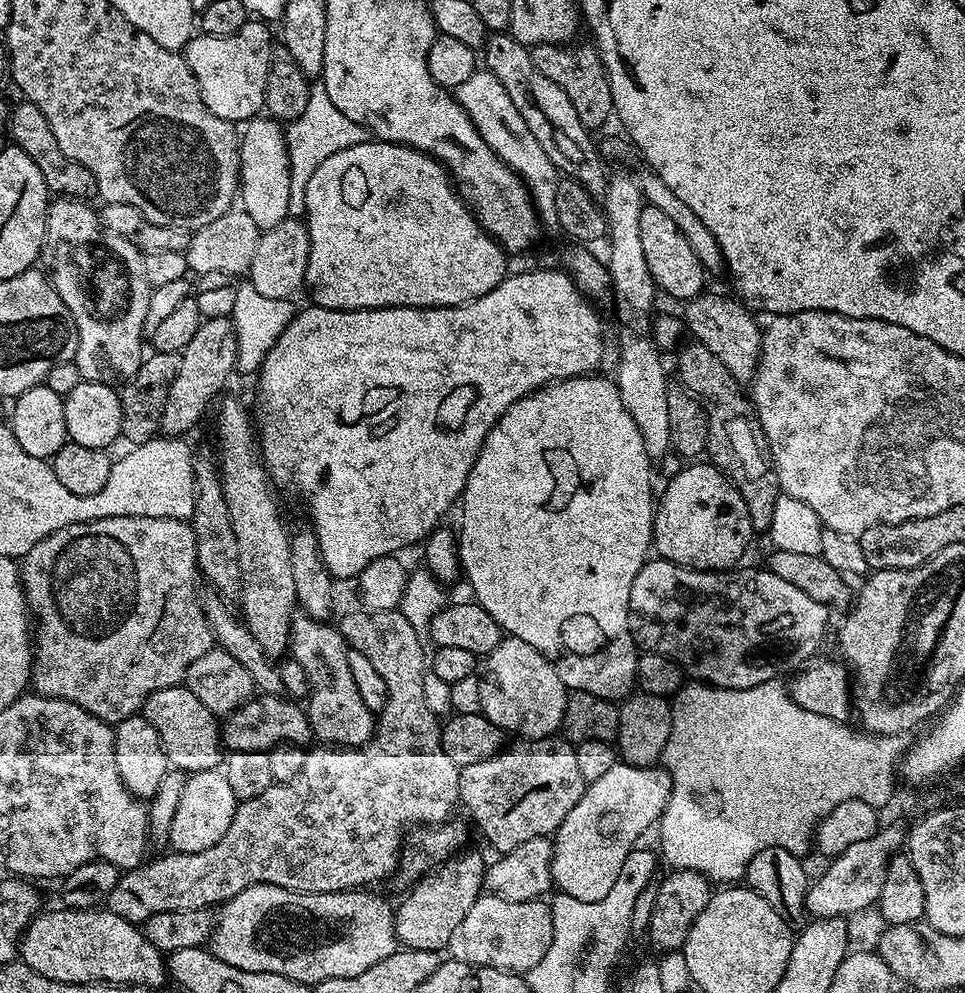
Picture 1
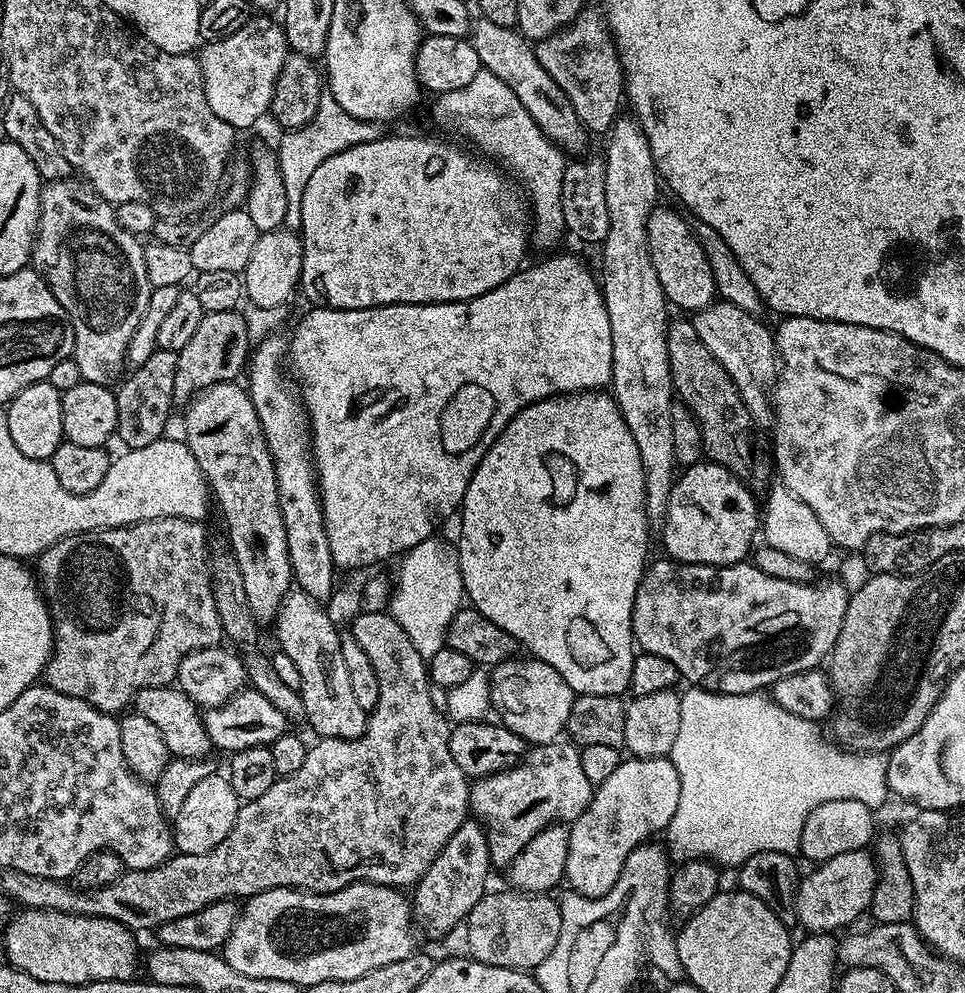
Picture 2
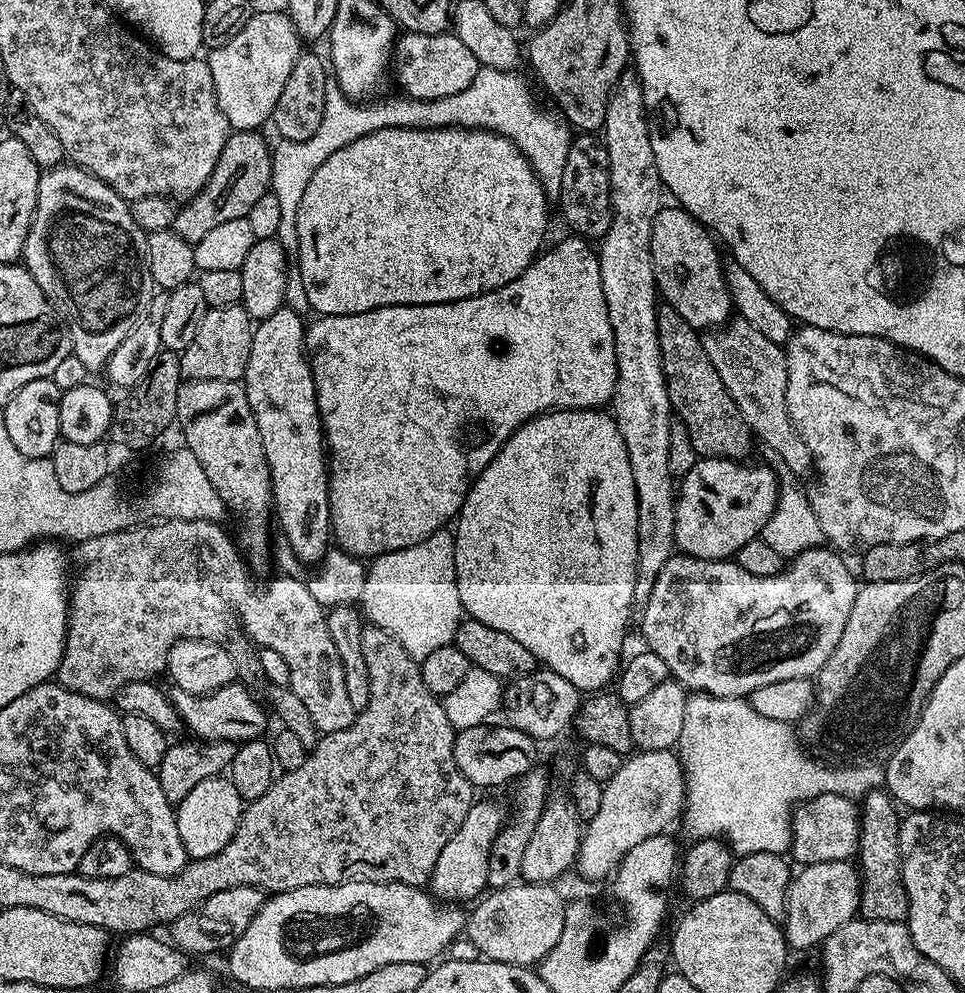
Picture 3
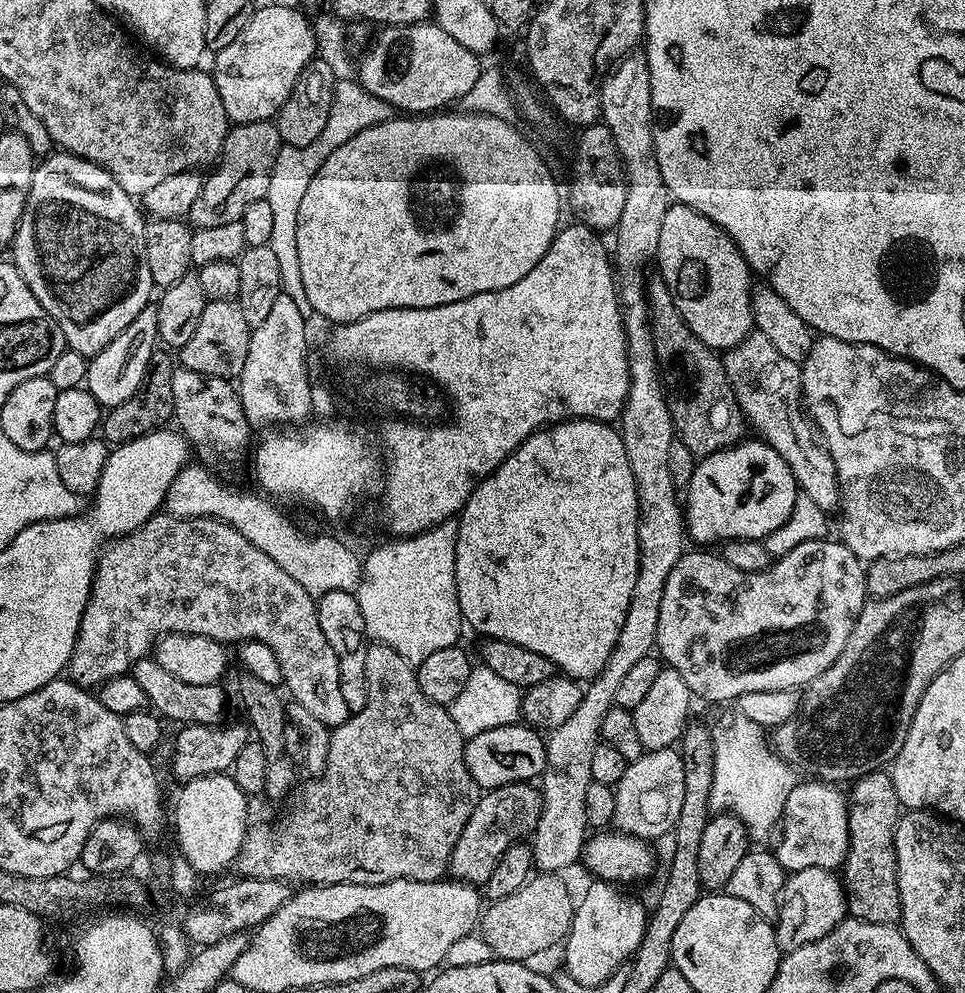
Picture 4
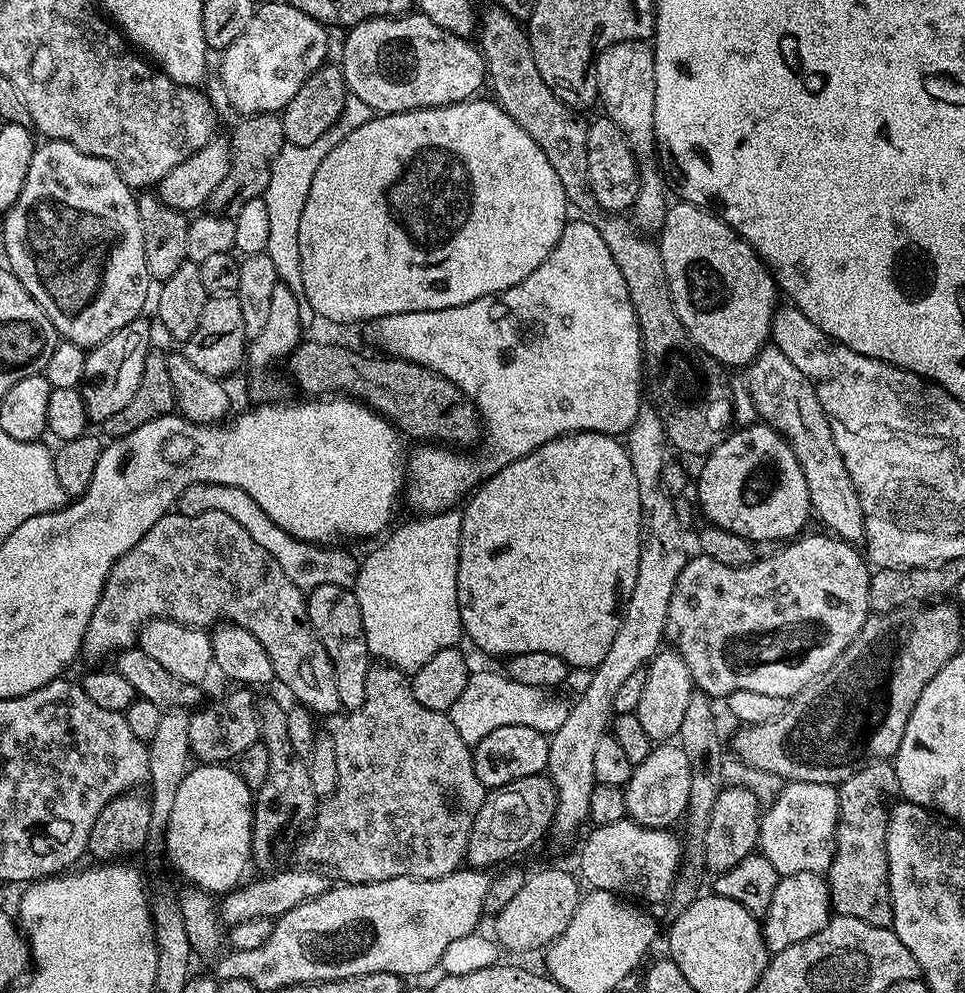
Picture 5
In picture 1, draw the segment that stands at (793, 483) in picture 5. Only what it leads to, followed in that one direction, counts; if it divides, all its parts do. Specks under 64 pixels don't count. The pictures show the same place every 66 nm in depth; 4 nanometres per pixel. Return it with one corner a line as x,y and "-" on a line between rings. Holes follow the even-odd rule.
692,462
681,467
675,476
667,481
664,493
659,493
658,503
652,518
652,542
654,552
659,559
669,560
683,568
697,568
699,572
723,572
732,570
741,563
744,551
748,548
748,539
754,536
750,514
742,494
710,462

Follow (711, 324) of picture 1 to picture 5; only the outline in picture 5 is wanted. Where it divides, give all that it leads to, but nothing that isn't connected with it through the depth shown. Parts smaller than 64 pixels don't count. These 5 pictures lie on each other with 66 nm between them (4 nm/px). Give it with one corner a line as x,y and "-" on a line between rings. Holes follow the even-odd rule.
765,346
758,355
753,357
751,363
747,365
747,372
746,385
752,395
757,417
788,441
788,445
794,450
802,466
802,474
806,476
806,488
810,490
810,502
815,519
820,519
828,527
825,529
839,539
849,542
863,541
864,511
860,495
854,490
854,482
846,470
846,462
842,454
838,454
838,446
834,442
834,434
830,430
828,416
822,410
822,404
816,393
817,385
809,380
806,374
802,374
802,370
798,370
798,366
790,362
790,358
786,358
782,350
774,346

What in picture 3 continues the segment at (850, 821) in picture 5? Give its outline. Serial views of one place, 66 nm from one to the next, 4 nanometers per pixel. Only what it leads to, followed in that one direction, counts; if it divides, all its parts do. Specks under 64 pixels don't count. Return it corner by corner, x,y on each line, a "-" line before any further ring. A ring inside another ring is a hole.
875,790
863,797
860,808
860,847
858,871
860,873
859,915
865,920
904,922
908,918
906,886
902,882
900,865
901,813
887,791

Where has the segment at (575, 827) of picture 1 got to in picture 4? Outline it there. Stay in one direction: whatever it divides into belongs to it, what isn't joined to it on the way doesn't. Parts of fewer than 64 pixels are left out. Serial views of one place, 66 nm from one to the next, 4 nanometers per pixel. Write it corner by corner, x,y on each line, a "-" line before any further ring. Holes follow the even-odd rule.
675,747
663,748
657,752
645,751
644,755
631,761
622,778
614,785
614,816
611,823
615,831
625,832
628,836
637,836
640,840
655,841
655,836
667,837
678,822
682,810
682,798
686,798
686,770
684,759

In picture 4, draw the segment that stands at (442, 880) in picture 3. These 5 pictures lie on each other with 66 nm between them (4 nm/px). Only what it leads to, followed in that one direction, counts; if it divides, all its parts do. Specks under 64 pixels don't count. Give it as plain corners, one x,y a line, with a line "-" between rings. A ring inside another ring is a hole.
528,782
507,784
487,789
474,806
474,814
470,814
470,822
462,829
458,843
454,846
454,854
450,854
448,872
451,879
460,880
463,884
482,886
494,874
494,866
498,866
498,858
506,854
512,844
519,844
531,837
538,826
538,818
542,814
544,797
539,787

